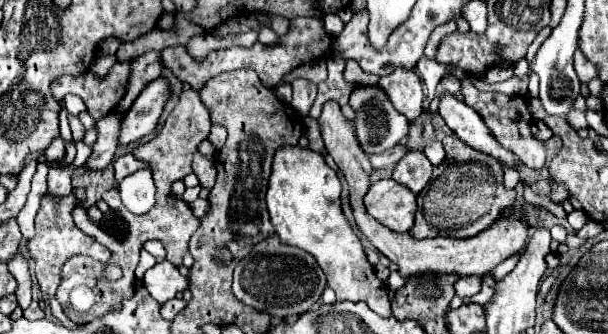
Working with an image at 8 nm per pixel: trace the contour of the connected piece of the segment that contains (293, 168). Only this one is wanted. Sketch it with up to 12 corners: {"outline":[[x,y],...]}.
{"outline":[[281,147],[267,211],[339,301],[391,315],[321,153]]}

